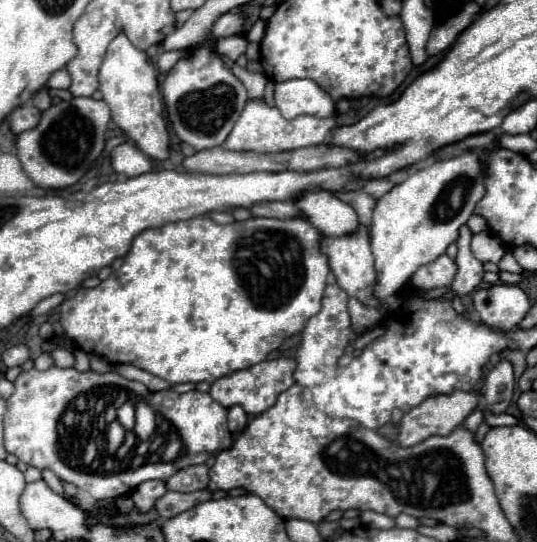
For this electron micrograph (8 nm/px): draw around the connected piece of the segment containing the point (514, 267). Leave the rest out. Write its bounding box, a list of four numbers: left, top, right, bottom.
[499,252,521,272]

